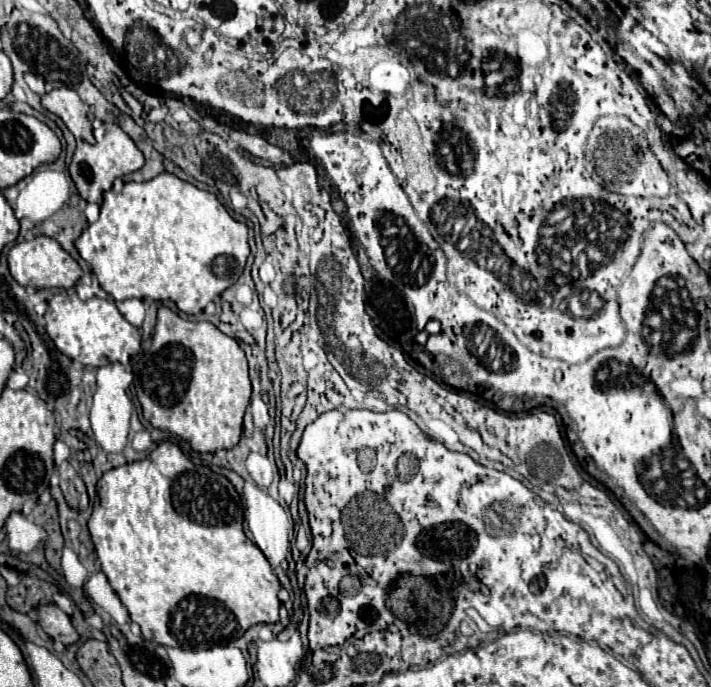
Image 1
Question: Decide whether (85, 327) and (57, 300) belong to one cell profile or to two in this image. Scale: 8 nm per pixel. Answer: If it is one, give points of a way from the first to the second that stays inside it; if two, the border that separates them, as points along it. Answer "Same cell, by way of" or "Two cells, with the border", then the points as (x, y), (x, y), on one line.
Same cell, by way of (67, 318)

